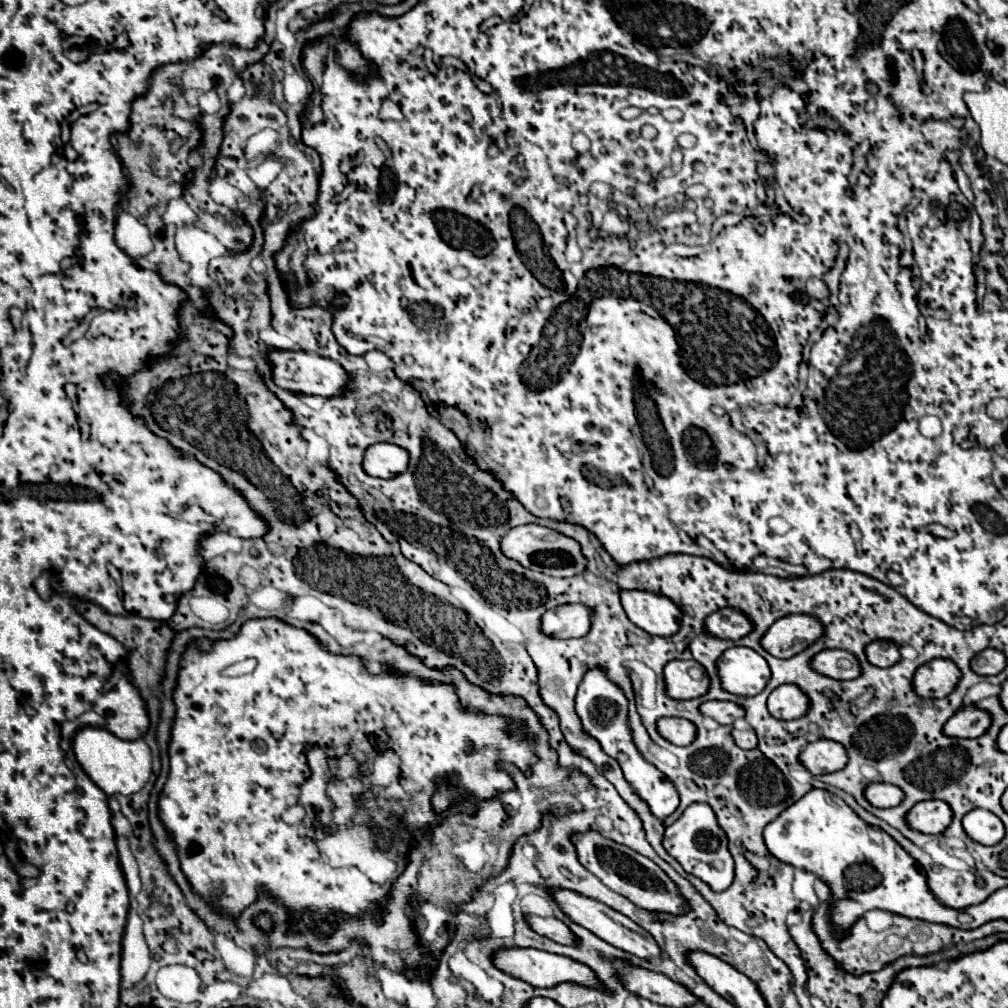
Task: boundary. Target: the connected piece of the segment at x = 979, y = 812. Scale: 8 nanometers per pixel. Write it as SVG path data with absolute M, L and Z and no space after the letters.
M982 808L968 812L962 820L962 826L974 842L984 844L984 846L994 846L1004 838L1002 820L994 812L988 812Z

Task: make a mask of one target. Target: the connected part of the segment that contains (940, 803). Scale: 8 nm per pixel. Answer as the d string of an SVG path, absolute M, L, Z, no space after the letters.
M926 800L918 802L908 812L908 824L926 834L942 834L952 822L952 808L944 804L944 800Z

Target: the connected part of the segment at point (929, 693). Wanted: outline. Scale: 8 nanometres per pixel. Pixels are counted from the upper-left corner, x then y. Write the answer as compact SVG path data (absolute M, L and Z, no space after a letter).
M936 658L922 664L914 674L914 690L922 698L944 698L960 682L960 668L952 660Z

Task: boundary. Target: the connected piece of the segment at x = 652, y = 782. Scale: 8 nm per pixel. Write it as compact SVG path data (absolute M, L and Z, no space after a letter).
M590 668L584 674L576 694L576 712L582 718L584 732L594 736L602 744L604 752L620 762L626 780L648 802L650 812L660 820L668 818L680 804L680 796L676 796L676 786L638 752L628 724L628 698L618 684L608 680L608 674L602 668Z

